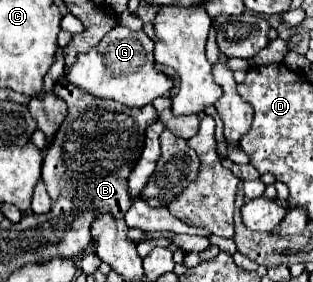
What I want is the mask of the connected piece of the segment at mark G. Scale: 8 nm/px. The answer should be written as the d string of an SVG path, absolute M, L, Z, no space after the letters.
M117 24L95 48L79 54L67 72L67 80L93 96L137 108L151 104L173 88L173 80L155 68L153 40L145 32L133 32L123 24Z

